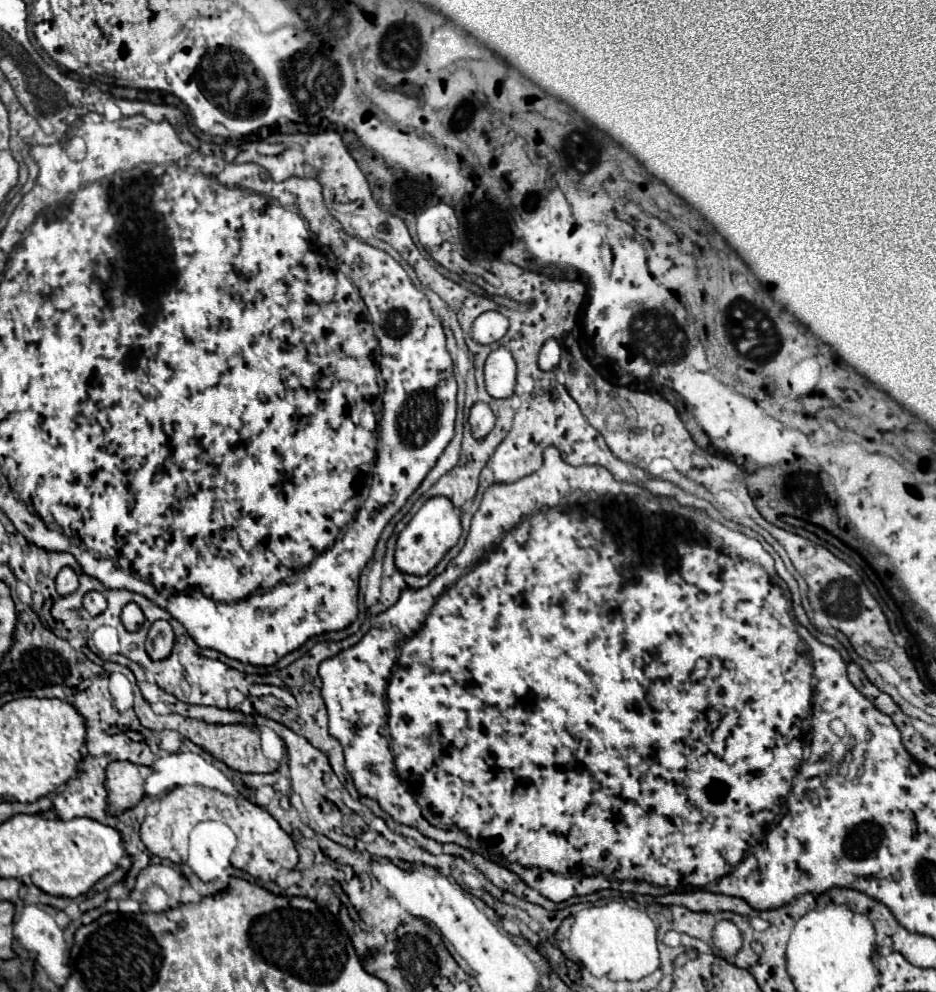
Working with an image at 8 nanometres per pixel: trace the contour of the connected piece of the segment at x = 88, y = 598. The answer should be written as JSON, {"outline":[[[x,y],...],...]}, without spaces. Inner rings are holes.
{"outline":[[[87,592],[83,596],[83,608],[91,614],[91,616],[97,616],[105,610],[107,602],[105,602],[105,596],[101,592]]]}

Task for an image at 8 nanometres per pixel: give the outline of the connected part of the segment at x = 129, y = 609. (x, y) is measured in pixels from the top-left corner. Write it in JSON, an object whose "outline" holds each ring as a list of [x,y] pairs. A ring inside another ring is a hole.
{"outline":[[[127,604],[121,612],[121,620],[123,620],[123,626],[133,632],[133,630],[139,630],[141,624],[145,622],[145,616],[141,612],[141,608],[137,604]]]}

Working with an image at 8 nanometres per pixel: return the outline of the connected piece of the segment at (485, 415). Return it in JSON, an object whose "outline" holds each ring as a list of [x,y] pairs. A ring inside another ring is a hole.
{"outline":[[[477,402],[471,408],[469,414],[469,424],[471,424],[471,432],[475,438],[485,438],[485,434],[489,434],[495,426],[495,416],[491,412],[491,408],[483,402]]]}

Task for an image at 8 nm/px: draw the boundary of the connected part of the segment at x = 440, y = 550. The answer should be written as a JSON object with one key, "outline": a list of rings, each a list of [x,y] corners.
{"outline":[[[443,496],[427,500],[397,538],[395,548],[397,570],[401,570],[403,574],[417,574],[417,576],[429,574],[441,562],[447,550],[451,550],[457,544],[459,536],[461,536],[461,520],[457,508]]]}

